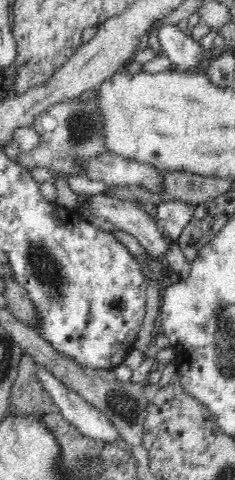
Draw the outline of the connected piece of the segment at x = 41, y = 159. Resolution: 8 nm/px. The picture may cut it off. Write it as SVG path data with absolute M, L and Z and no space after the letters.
M84 93L78 98L57 102L35 118L34 128L39 133L39 144L28 152L22 152L16 163L28 171L32 168L50 168L69 175L81 175L82 166L93 157L108 152L104 143L104 120L96 110L95 96Z

